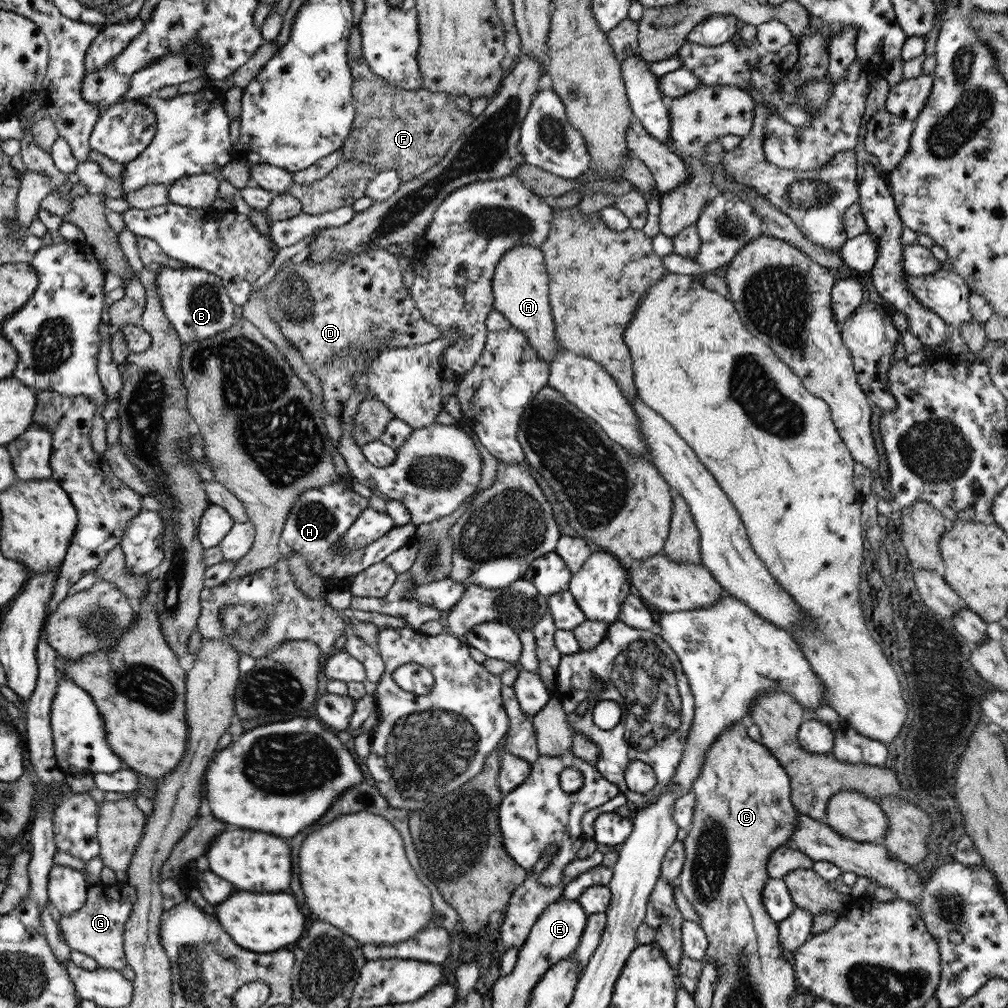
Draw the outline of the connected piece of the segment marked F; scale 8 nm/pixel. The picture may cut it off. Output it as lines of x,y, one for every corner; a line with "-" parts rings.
355,26
348,40
348,64
352,70
353,84
352,96
356,102
356,119
354,119
354,133
351,134
350,142
343,146
345,158
356,159
376,165
378,172
396,169
402,182
410,181
424,173
426,169
442,161
450,146
474,120
470,111
460,111
456,106
455,96
447,92
432,92
427,89
418,91
406,91
379,78
364,57
364,47
361,42
361,30

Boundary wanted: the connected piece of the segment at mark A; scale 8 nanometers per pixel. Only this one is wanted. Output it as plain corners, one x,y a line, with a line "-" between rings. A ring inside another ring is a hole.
530,244
510,248
496,264
492,290
493,308
508,318
512,326
524,332
526,340
536,350
540,360
552,362
559,350
564,348
556,341
556,327
549,303
549,276
541,248

